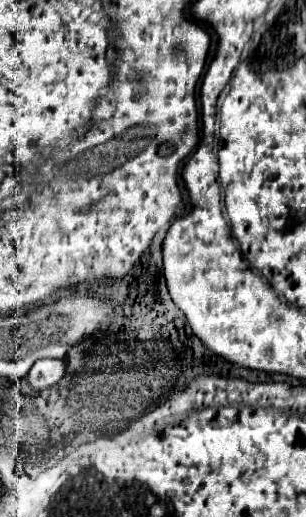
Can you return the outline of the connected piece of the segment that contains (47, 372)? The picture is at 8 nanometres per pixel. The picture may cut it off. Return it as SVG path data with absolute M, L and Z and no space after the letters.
M41 359L31 367L27 381L35 391L41 391L55 385L63 377L63 373L65 373L63 359Z

